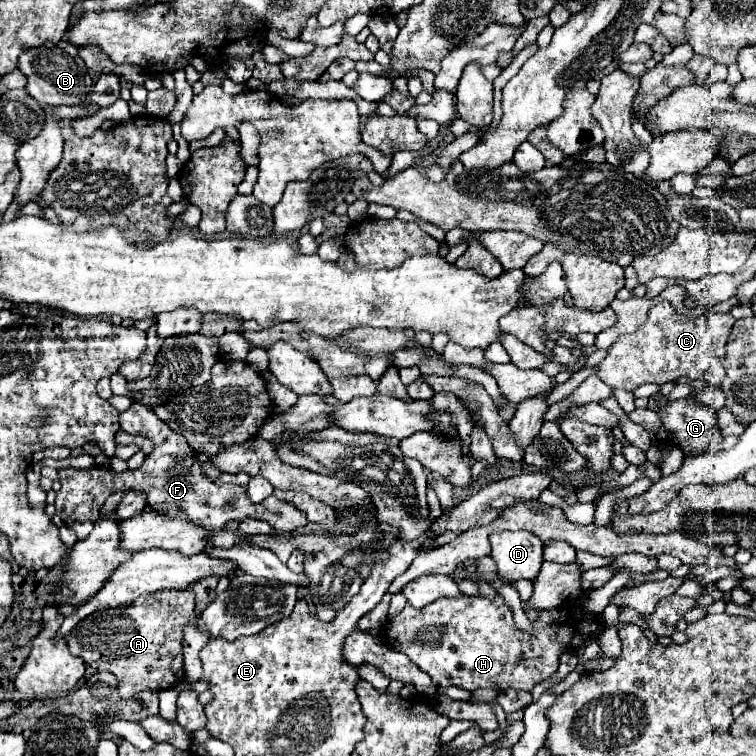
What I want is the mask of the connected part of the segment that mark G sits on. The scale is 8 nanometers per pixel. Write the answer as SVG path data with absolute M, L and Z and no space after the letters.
M692 398L668 402L658 414L666 430L670 430L672 440L682 450L700 454L706 452L712 442L720 442L722 438L716 424L716 412L698 406Z

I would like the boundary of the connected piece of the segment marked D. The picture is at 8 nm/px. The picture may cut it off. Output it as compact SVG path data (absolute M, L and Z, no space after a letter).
M528 530L498 532L490 538L492 560L496 562L498 576L504 584L518 580L534 580L542 564L542 540Z

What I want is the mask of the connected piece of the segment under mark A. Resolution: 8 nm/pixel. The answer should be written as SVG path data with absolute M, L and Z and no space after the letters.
M160 590L160 592L156 592L156 594L142 594L140 598L136 598L136 602L132 602L132 604L128 604L128 606L108 608L108 610L100 610L100 612L96 612L96 614L90 614L88 618L84 618L84 620L72 630L72 634L66 638L66 642L68 642L70 652L72 652L74 656L82 658L82 660L84 660L88 666L92 666L94 670L108 670L108 672L112 672L112 674L118 678L118 692L120 692L122 698L130 698L130 696L134 696L136 692L140 692L140 690L144 690L144 688L150 688L150 690L160 692L160 690L166 690L166 688L170 688L170 686L174 686L174 684L178 684L178 682L184 680L182 642L184 642L184 628L186 628L186 624L194 618L194 604L196 604L196 602L194 602L194 594L192 594L190 590Z

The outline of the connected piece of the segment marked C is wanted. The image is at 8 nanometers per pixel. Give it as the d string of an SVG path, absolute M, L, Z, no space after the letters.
M658 302L646 322L632 334L622 334L610 348L608 356L596 364L596 376L610 388L634 392L642 384L666 384L680 378L702 380L720 388L724 380L724 346L728 342L734 318L730 312L708 312L696 318L676 312L670 302Z

